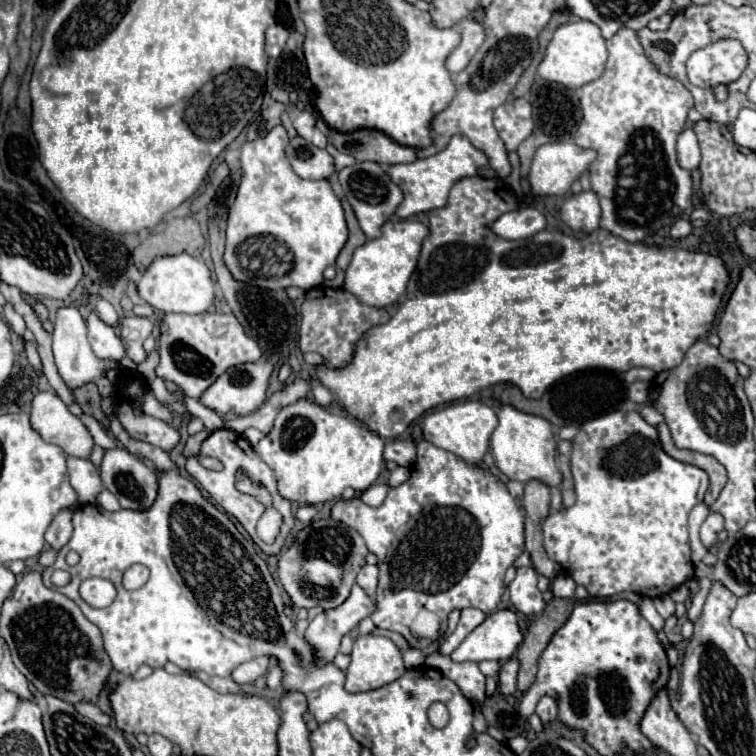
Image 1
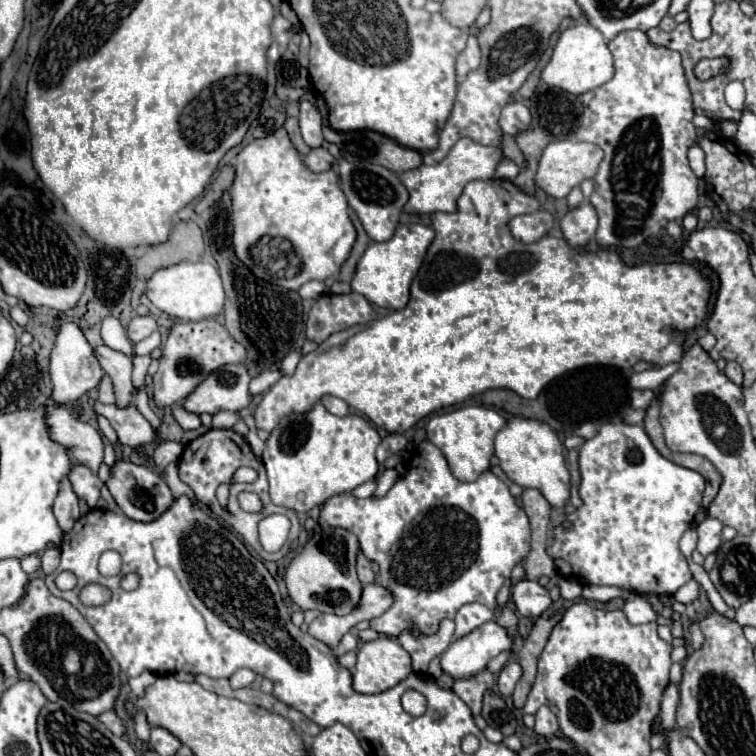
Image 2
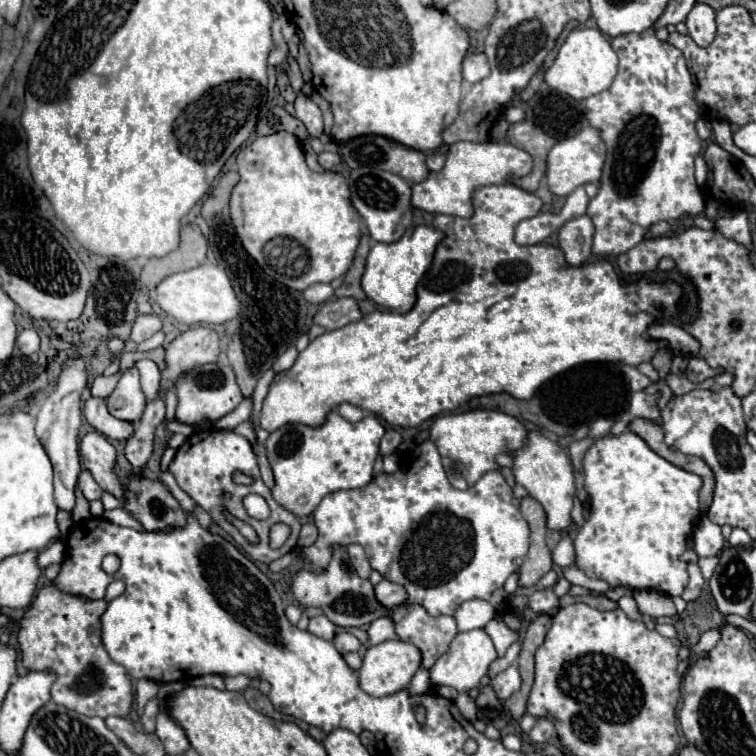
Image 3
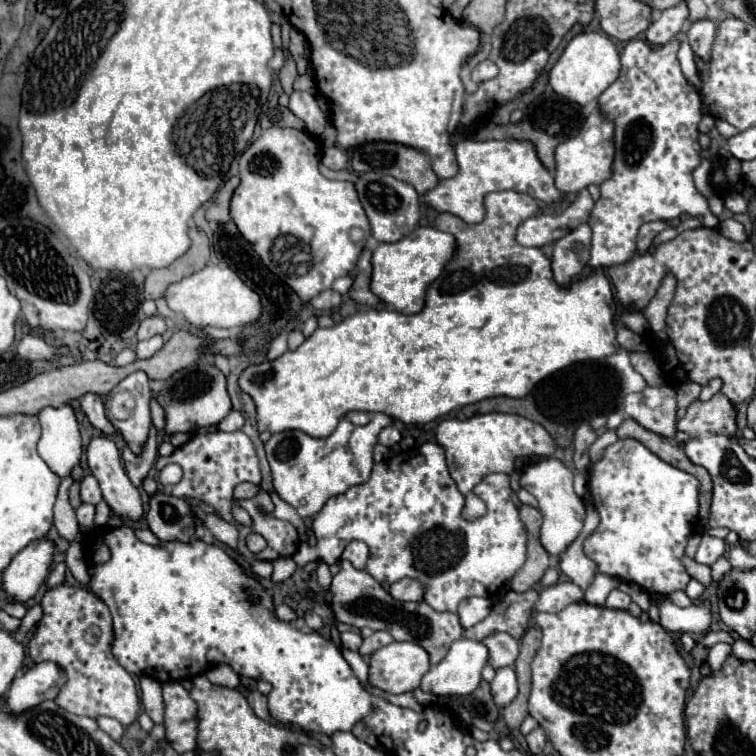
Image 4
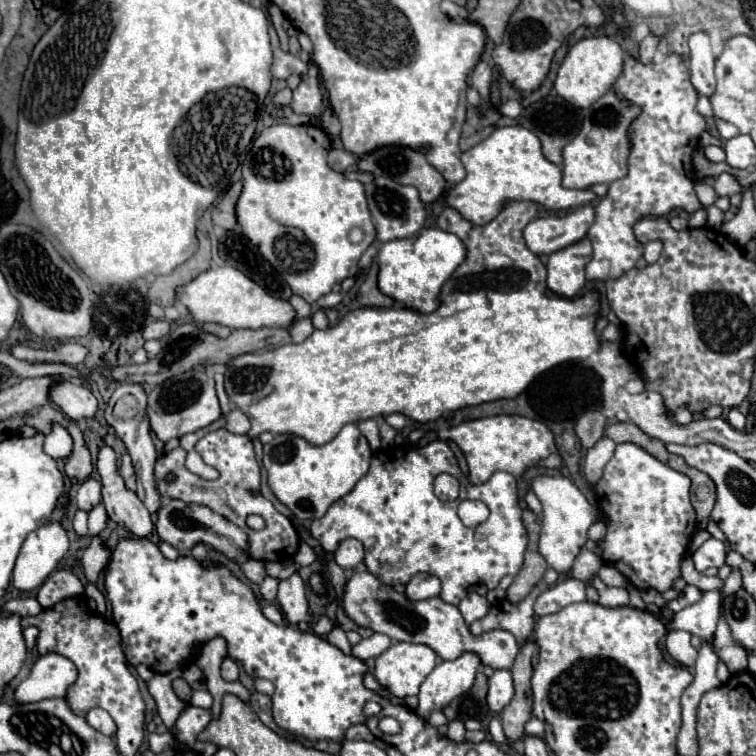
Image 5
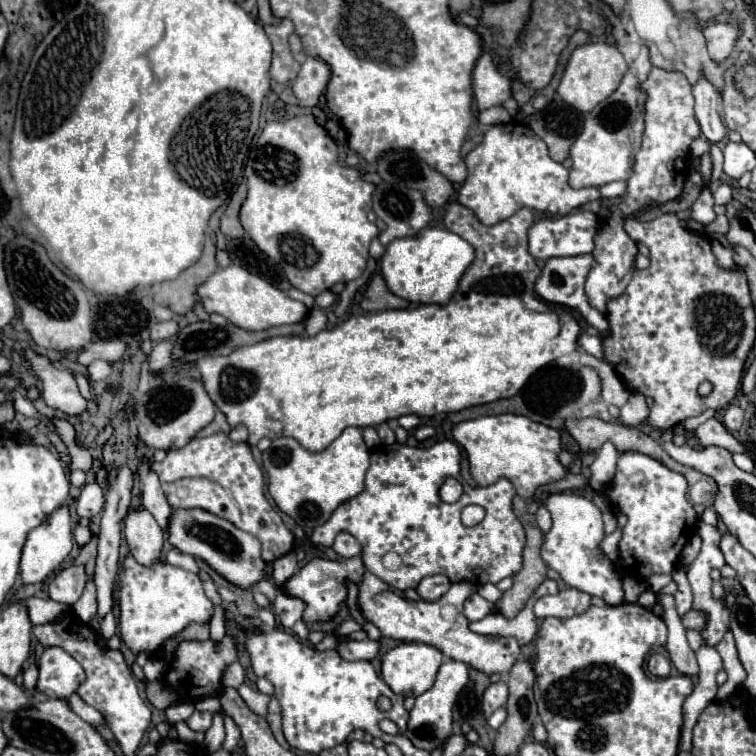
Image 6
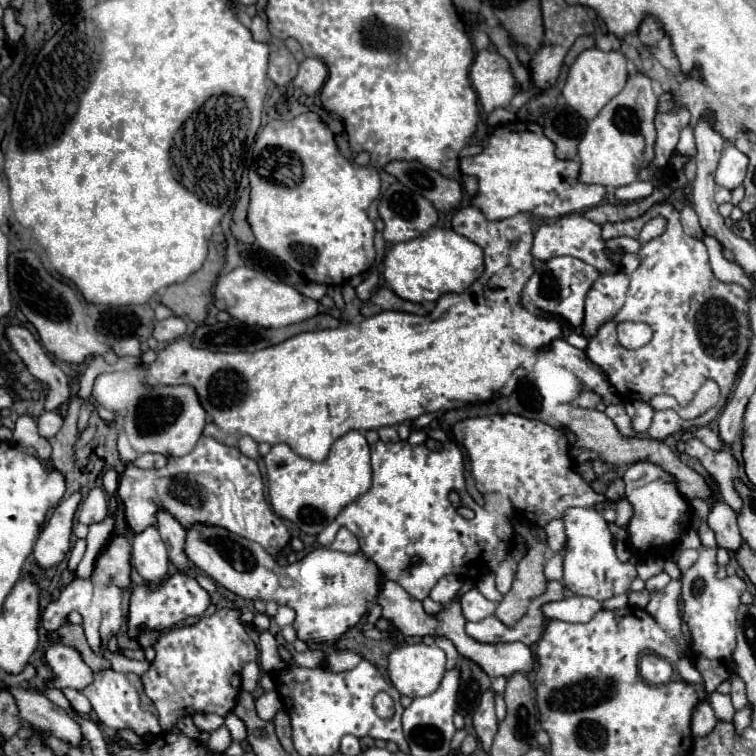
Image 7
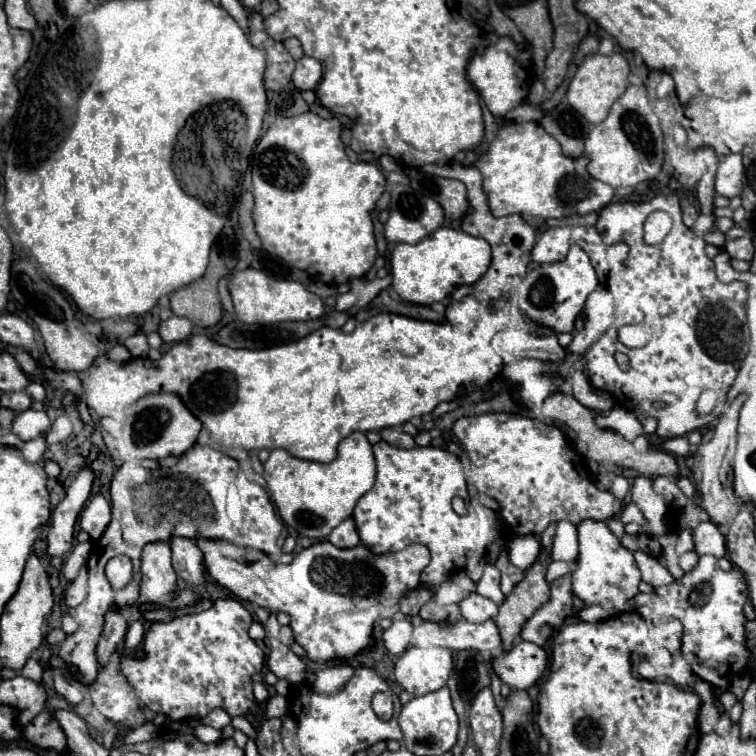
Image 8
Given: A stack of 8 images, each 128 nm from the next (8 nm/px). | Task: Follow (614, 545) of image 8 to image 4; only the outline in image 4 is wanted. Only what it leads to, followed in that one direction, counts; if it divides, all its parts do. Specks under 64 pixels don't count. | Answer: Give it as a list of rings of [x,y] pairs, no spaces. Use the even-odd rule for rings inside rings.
[[[556,458],[536,460],[530,466],[526,466],[520,476],[520,486],[526,488],[538,500],[538,510],[542,512],[542,518],[544,518],[540,542],[554,556],[558,556],[580,534],[582,524],[584,524],[584,504],[574,494],[572,482],[574,482],[572,470],[568,470]],[[614,590],[614,592],[610,592],[610,596],[608,596],[608,600],[606,600],[606,608],[628,610],[630,602],[632,602],[632,600],[630,600],[628,594],[624,594],[624,592],[620,592],[620,590]]]

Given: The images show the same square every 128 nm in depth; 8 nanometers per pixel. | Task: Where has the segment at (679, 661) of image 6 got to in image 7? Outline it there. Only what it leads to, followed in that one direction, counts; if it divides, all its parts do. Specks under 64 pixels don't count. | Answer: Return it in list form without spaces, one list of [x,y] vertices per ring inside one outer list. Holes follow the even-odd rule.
[[[682,656],[682,658],[680,658],[680,662],[676,664],[676,672],[678,672],[686,682],[690,682],[690,684],[700,684],[700,682],[702,682],[700,672],[694,668],[694,664],[692,664],[692,660],[690,660],[688,656]]]

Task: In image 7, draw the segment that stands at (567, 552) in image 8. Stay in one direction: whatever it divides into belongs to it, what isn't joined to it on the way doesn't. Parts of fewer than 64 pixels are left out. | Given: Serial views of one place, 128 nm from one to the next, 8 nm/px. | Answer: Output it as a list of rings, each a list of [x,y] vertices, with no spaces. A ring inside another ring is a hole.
[[[554,518],[550,520],[546,526],[544,526],[544,532],[546,532],[546,538],[548,538],[548,546],[552,552],[558,552],[564,544],[564,524],[562,520]]]

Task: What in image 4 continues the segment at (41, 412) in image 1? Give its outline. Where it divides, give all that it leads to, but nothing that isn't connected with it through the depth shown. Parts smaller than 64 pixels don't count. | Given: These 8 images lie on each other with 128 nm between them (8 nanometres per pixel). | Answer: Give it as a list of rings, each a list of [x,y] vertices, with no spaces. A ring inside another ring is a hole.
[[[94,436],[86,448],[88,468],[96,476],[112,514],[140,520],[144,516],[138,488],[128,480],[116,444],[106,436]]]

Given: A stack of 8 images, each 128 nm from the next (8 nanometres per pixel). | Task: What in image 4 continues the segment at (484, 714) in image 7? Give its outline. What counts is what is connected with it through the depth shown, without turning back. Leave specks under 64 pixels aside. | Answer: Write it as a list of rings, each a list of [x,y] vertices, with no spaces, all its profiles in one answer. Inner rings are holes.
[[[500,668],[496,670],[494,680],[490,682],[492,686],[492,698],[498,706],[510,704],[516,694],[518,694],[518,684],[516,684],[516,672],[512,668]]]

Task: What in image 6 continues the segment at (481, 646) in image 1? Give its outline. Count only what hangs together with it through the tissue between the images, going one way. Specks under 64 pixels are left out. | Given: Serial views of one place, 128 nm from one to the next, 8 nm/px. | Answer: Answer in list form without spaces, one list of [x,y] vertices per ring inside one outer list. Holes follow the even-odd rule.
[[[448,660],[448,662],[444,662],[440,666],[432,688],[416,698],[416,704],[410,710],[408,730],[404,732],[412,740],[414,746],[432,752],[440,742],[444,742],[452,734],[452,706],[454,706],[458,694],[462,692],[462,688],[468,684],[468,674],[470,674],[470,666],[468,664],[456,662],[456,660]]]

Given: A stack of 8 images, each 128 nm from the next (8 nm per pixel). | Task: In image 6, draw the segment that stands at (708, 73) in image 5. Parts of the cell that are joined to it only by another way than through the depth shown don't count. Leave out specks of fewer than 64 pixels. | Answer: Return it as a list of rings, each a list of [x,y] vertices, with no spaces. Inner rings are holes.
[[[700,74],[700,78],[692,84],[692,92],[696,98],[696,118],[700,122],[702,134],[710,140],[710,142],[720,142],[726,136],[726,128],[722,124],[722,116],[720,116],[720,92],[716,90],[716,86],[712,82],[706,80],[704,74]]]

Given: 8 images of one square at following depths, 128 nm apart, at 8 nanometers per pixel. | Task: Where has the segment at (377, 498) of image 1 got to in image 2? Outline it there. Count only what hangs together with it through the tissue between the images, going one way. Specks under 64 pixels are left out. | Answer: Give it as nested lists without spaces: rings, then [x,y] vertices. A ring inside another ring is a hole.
[[[384,470],[384,472],[378,476],[378,480],[376,480],[376,490],[374,490],[372,496],[374,496],[374,498],[382,498],[382,496],[394,486],[396,478],[398,478],[396,470]]]

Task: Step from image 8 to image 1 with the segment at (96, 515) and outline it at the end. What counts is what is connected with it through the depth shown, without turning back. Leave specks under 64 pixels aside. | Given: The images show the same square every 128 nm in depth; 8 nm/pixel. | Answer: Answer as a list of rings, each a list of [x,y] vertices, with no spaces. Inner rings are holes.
[[[68,456],[68,472],[70,472],[70,484],[76,490],[80,504],[94,504],[96,494],[102,490],[98,468],[90,460]]]

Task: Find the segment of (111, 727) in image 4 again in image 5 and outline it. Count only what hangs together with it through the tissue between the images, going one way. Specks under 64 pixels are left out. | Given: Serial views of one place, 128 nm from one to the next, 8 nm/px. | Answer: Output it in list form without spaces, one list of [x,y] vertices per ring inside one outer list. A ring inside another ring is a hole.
[[[92,708],[86,716],[86,722],[96,728],[98,732],[106,734],[106,736],[114,736],[116,734],[116,722],[110,718],[110,714],[102,708]]]

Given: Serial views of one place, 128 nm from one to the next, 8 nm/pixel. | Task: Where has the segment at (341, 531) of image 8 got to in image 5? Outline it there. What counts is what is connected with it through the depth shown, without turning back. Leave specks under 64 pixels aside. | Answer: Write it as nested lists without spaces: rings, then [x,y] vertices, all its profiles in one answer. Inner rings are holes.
[[[348,538],[344,540],[338,550],[334,552],[334,562],[342,568],[342,570],[352,570],[356,568],[360,562],[364,562],[364,546],[354,540],[354,538]]]

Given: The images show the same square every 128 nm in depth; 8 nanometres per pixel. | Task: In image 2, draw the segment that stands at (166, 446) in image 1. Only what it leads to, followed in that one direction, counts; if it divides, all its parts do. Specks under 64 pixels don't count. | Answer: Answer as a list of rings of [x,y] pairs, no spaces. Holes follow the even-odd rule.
[[[96,402],[94,408],[98,414],[104,414],[110,420],[122,446],[134,448],[160,440],[160,432],[150,426],[150,422],[138,412],[134,404],[130,404],[128,408],[120,408],[116,404],[102,406],[100,402]]]

